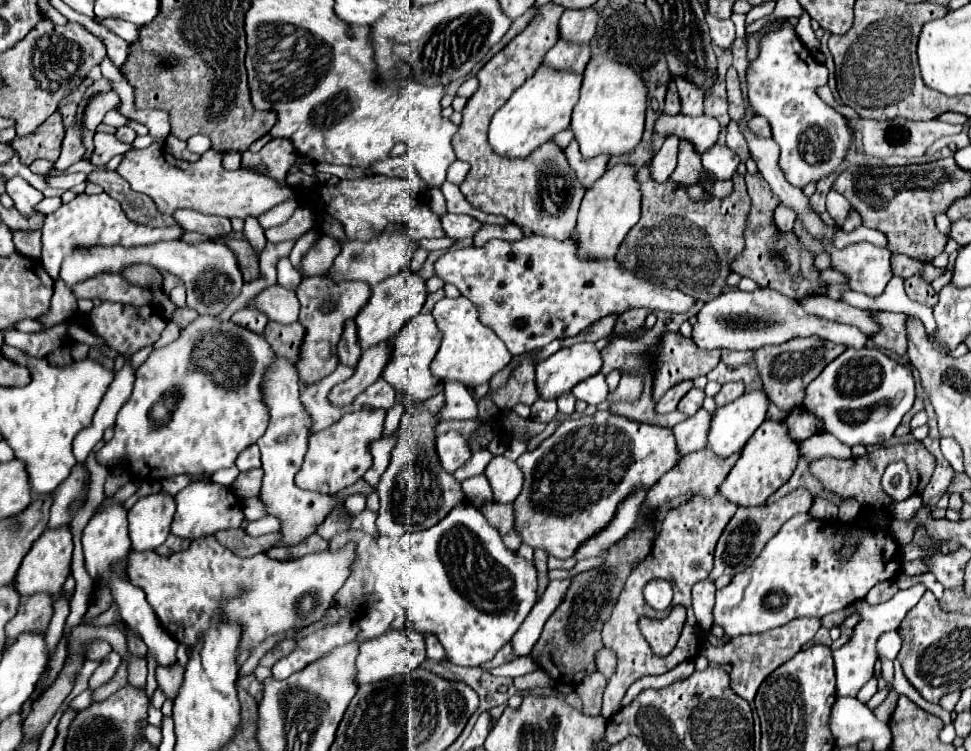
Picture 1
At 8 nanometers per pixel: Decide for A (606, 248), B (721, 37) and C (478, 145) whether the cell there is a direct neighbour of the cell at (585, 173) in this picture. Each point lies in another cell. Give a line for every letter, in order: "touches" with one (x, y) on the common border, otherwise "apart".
A: touches (597, 179)
B: apart
C: touches (573, 171)

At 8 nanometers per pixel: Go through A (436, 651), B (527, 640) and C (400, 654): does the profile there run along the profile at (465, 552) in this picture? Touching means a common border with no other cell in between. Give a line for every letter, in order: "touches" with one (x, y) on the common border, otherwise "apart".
A: touches (438, 641)
B: touches (523, 621)
C: touches (413, 629)

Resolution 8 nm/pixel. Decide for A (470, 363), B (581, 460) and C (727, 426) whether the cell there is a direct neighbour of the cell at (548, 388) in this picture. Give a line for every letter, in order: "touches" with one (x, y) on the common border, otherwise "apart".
A: apart
B: apart
C: apart

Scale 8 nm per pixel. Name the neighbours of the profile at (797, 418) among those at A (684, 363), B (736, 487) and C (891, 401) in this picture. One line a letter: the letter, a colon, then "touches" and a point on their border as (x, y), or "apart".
A: apart
B: touches (788, 432)
C: touches (813, 415)

